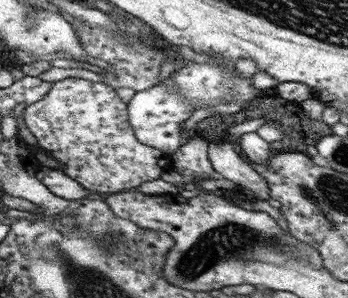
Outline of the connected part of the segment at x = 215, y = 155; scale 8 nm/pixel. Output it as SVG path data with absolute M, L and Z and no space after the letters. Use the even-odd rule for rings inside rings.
M222 139L208 143L206 156L219 177L227 178L239 187L251 190L256 199L269 200L269 187L265 179L244 162L230 143Z

